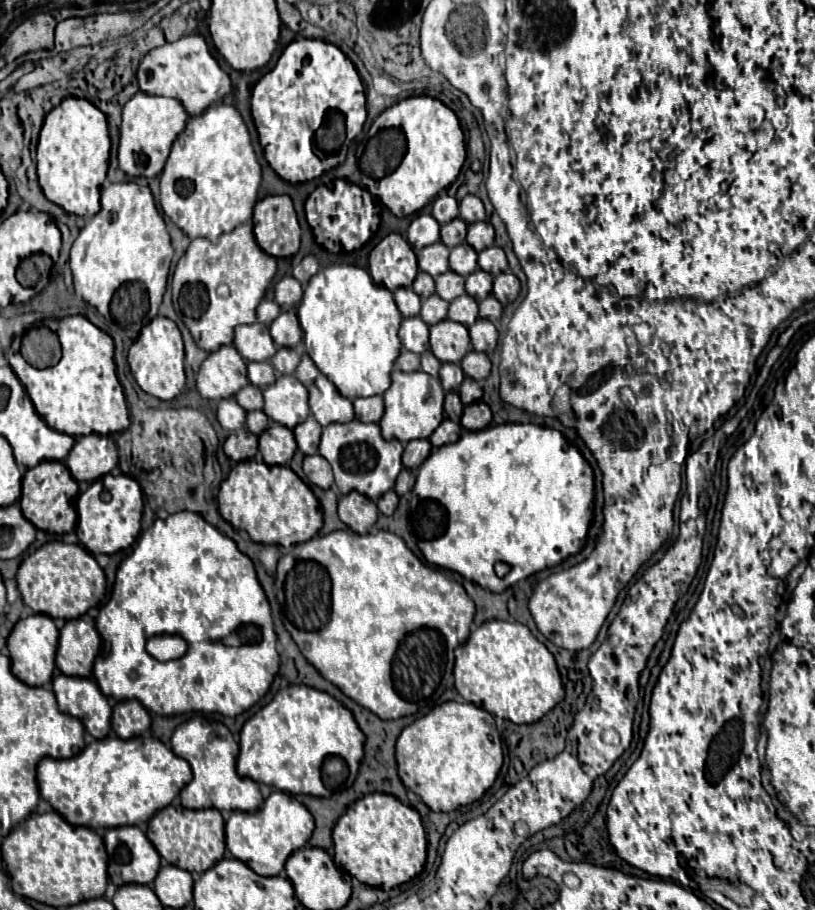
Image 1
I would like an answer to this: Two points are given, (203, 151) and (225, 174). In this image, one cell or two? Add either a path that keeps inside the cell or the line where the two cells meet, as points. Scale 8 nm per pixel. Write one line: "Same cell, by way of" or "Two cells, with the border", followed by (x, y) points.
Same cell, by way of (219, 163)

